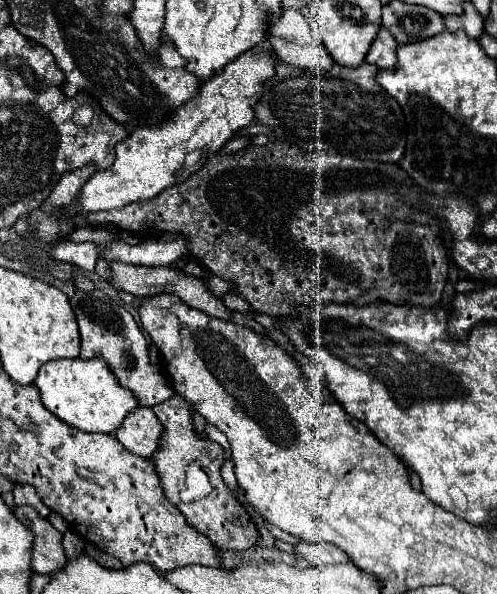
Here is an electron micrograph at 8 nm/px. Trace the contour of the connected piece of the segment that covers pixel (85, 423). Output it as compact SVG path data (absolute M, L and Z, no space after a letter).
M102 358L50 360L40 368L36 384L42 392L42 404L60 420L82 432L112 434L118 430L122 420L138 406L138 398L134 396L134 392L120 386L116 374Z

